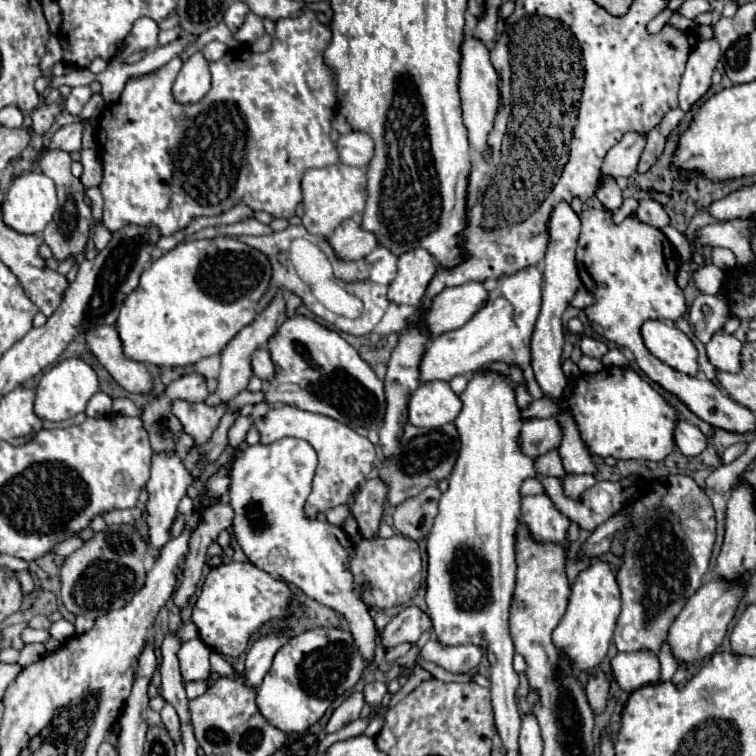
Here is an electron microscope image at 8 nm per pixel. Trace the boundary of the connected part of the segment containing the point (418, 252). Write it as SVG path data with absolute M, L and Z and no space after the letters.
M415 248L403 252L399 256L399 270L395 280L389 286L387 298L395 304L419 306L421 298L425 296L427 284L431 282L435 272L437 266L433 262L433 256L427 250Z

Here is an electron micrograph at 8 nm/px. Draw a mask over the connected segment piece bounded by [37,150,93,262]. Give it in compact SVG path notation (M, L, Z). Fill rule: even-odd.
M53 150L53 152L47 152L41 160L39 160L39 170L49 176L55 186L57 186L57 198L59 198L59 206L57 206L57 212L53 216L53 220L45 226L43 230L43 240L45 244L51 248L53 252L53 258L63 262L67 260L69 256L79 256L83 254L85 250L85 244L87 244L87 238L89 238L89 228L93 224L93 216L91 216L91 208L85 204L83 196L85 196L85 188L81 184L79 178L75 178L71 174L71 158L67 152L61 152L61 150Z

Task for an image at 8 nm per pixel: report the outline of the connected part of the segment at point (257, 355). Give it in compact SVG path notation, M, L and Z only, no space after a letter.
M265 348L253 352L253 374L261 378L263 382L269 382L275 376L275 366L271 362L271 356Z

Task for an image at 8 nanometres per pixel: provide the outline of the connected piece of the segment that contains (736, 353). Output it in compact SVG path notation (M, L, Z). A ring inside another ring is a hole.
M723 330L715 332L705 344L709 362L721 372L737 372L741 368L741 346L743 344L733 334L725 334Z

